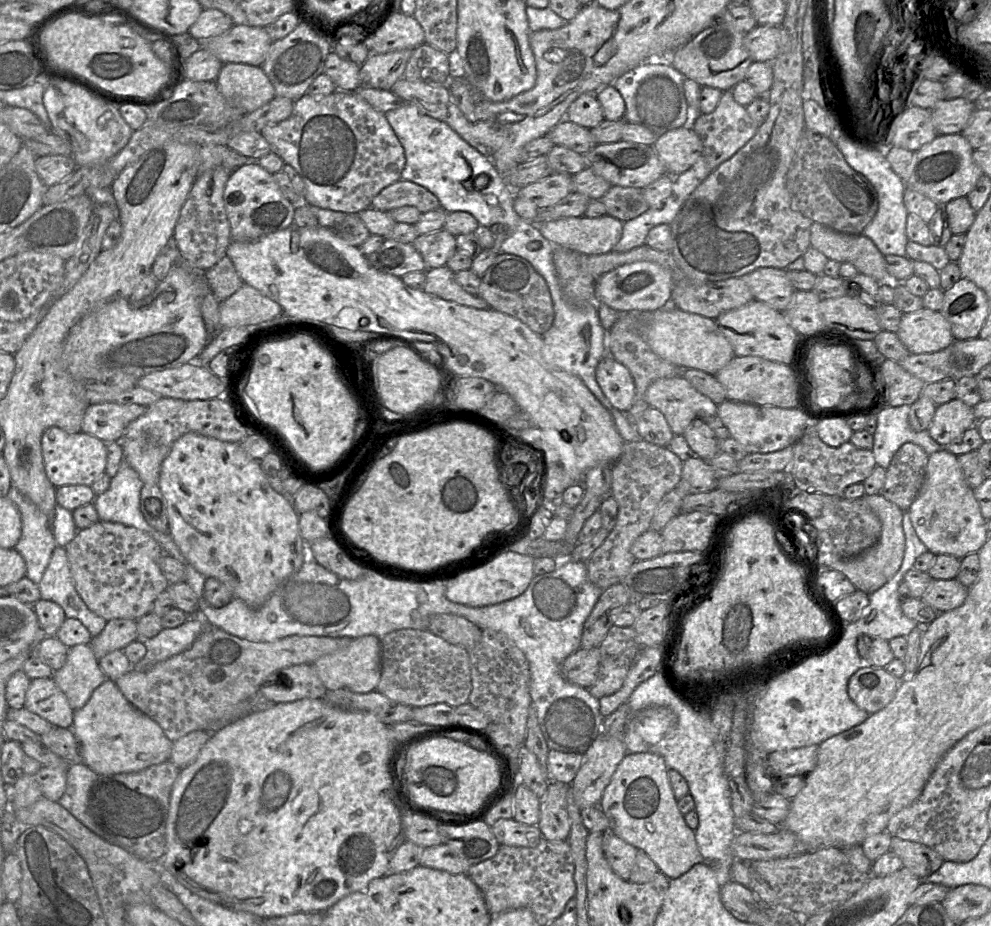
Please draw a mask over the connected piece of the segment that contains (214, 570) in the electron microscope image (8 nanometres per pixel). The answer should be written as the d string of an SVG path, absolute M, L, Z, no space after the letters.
M194 432L182 435L173 443L169 454L162 462L158 486L167 503L169 532L188 563L206 578L214 577L223 582L235 598L241 599L249 607L256 609L262 606L283 581L301 569L304 563L303 538L299 529L299 514L301 513L295 510L290 498L273 490L260 463L244 450L241 443L222 441Z

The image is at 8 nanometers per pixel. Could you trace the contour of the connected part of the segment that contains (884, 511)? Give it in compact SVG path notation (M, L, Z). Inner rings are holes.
M881 494L864 495L863 499L882 523L882 532L878 542L860 555L836 561L830 568L825 569L833 569L843 573L857 590L870 595L891 580L901 567L905 553L905 534L902 526L904 512Z

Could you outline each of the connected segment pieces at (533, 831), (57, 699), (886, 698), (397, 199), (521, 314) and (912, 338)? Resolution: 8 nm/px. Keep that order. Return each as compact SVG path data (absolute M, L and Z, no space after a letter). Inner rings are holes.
M499 819L491 830L500 846L533 848L542 840L537 825L525 825L514 819Z
M52 677L31 680L24 708L56 727L72 727L74 710Z
M863 665L850 677L847 691L859 708L873 714L892 701L899 681L883 667Z
M398 180L383 188L372 200L371 207L382 212L414 206L421 213L441 207L438 198L427 188L411 181Z
M499 253L481 277L478 296L488 303L489 308L517 318L540 335L548 331L553 324L553 302L547 283L533 266L520 256Z
M928 308L903 313L896 334L910 354L938 352L955 341L947 319Z

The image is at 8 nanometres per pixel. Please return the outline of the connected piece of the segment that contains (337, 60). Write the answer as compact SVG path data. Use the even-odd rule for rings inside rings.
M331 51L325 61L324 73L330 77L338 90L354 91L362 85L360 67L361 65L344 60Z

